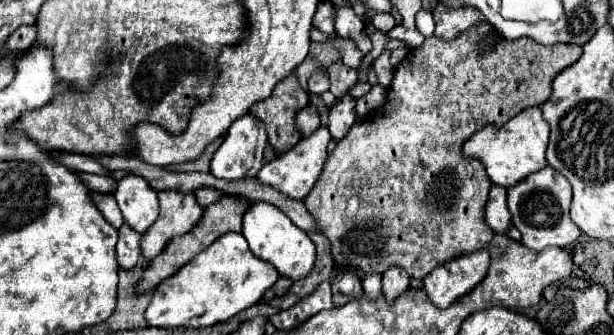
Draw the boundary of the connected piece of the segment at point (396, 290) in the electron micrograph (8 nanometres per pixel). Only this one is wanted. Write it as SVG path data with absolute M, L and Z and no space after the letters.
M390 267L382 277L382 295L386 303L394 303L400 295L404 295L408 285L410 285L408 273L404 273L404 269L400 267Z

